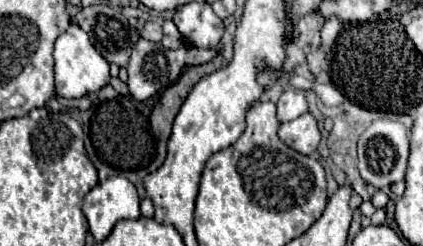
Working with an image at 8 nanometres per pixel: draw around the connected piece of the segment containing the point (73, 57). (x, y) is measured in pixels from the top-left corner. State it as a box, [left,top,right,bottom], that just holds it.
[53,23,109,99]

